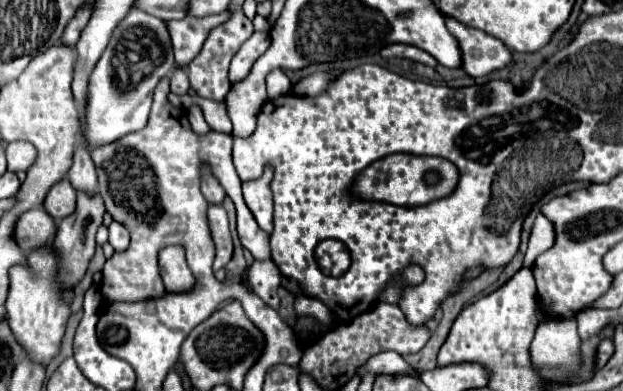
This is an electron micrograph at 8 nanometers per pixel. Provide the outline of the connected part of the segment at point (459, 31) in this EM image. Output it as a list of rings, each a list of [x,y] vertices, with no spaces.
[[[445,17],[445,25],[449,33],[459,41],[463,59],[461,67],[467,71],[467,75],[481,77],[505,67],[511,61],[511,51],[505,47],[505,43],[497,41],[485,31],[463,25],[461,21],[457,23],[453,17]]]

